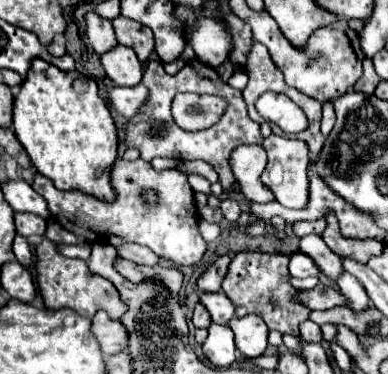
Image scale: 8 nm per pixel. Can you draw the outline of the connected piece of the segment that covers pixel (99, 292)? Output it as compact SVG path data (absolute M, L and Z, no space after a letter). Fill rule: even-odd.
M47 237L35 245L35 271L37 271L37 289L43 297L45 309L63 309L69 307L83 317L93 317L99 309L107 311L109 317L119 319L125 313L125 305L121 303L117 289L105 277L99 277L89 271L87 263L81 259L67 259L61 257L55 249L55 243Z

